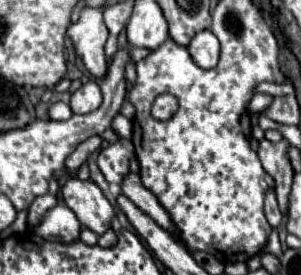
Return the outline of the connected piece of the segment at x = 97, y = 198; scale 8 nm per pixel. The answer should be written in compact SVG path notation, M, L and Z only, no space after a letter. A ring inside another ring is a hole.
M72 176L64 182L60 192L66 206L78 216L82 226L90 228L98 236L110 228L110 220L114 218L116 210L92 180Z

